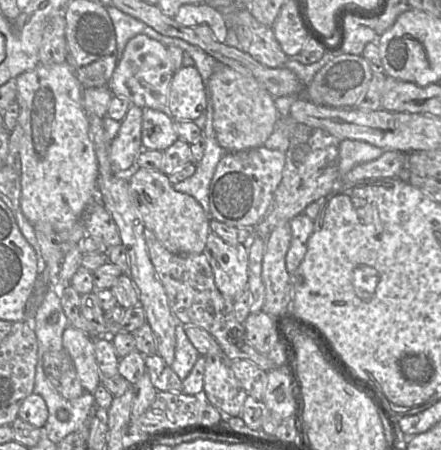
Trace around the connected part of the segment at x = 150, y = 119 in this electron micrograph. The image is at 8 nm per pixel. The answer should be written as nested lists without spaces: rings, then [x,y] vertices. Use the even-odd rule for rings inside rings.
[[[143,109],[143,150],[165,151],[174,144],[179,139],[174,130],[174,123],[174,119],[167,112]]]

